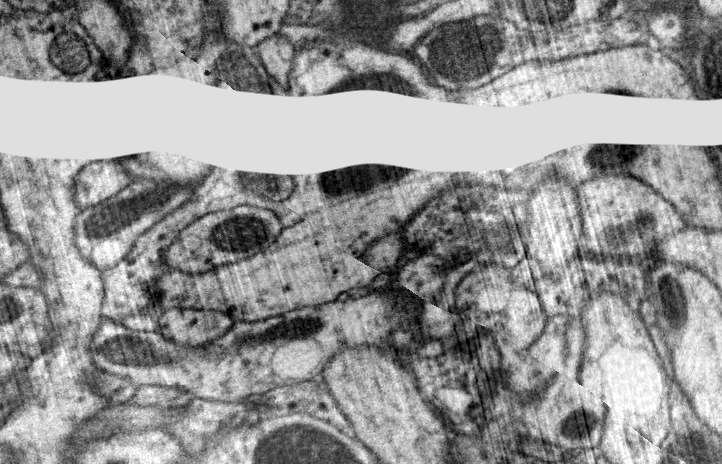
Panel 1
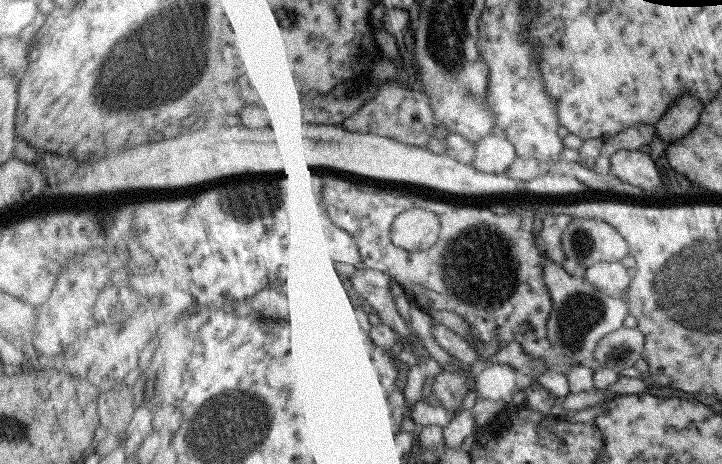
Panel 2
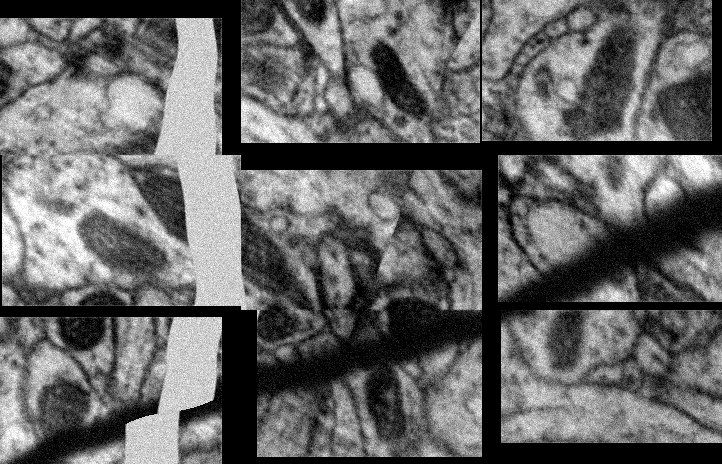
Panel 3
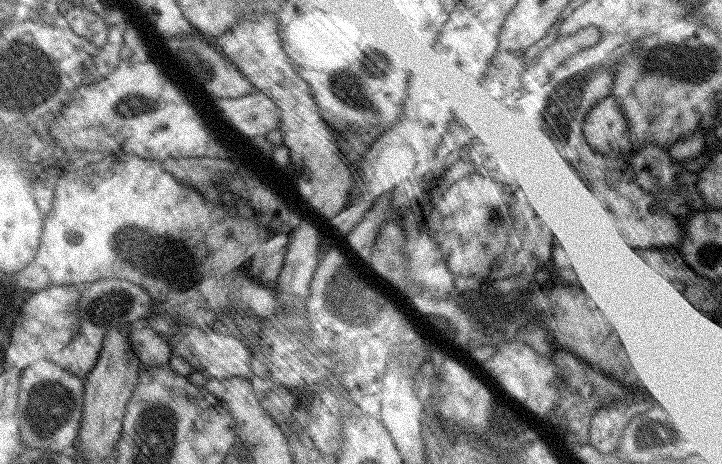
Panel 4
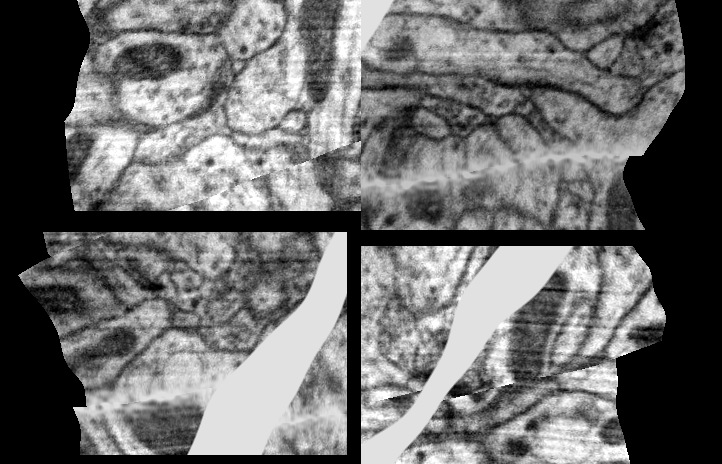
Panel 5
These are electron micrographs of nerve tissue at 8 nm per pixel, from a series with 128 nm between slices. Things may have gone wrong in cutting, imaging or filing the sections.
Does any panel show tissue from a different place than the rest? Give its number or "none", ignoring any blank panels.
2

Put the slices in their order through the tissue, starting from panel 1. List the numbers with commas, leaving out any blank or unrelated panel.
1, 3, 4, 5

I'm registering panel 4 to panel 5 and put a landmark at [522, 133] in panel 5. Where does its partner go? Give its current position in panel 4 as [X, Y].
[544, 60]

